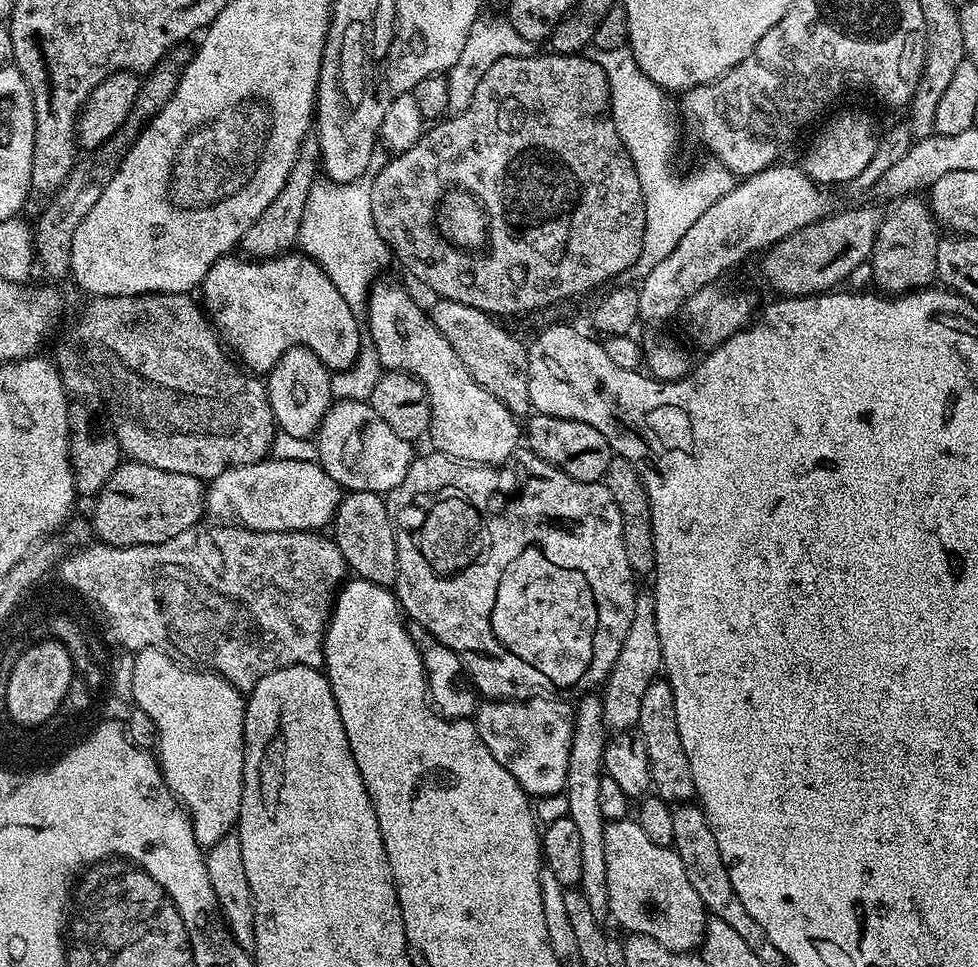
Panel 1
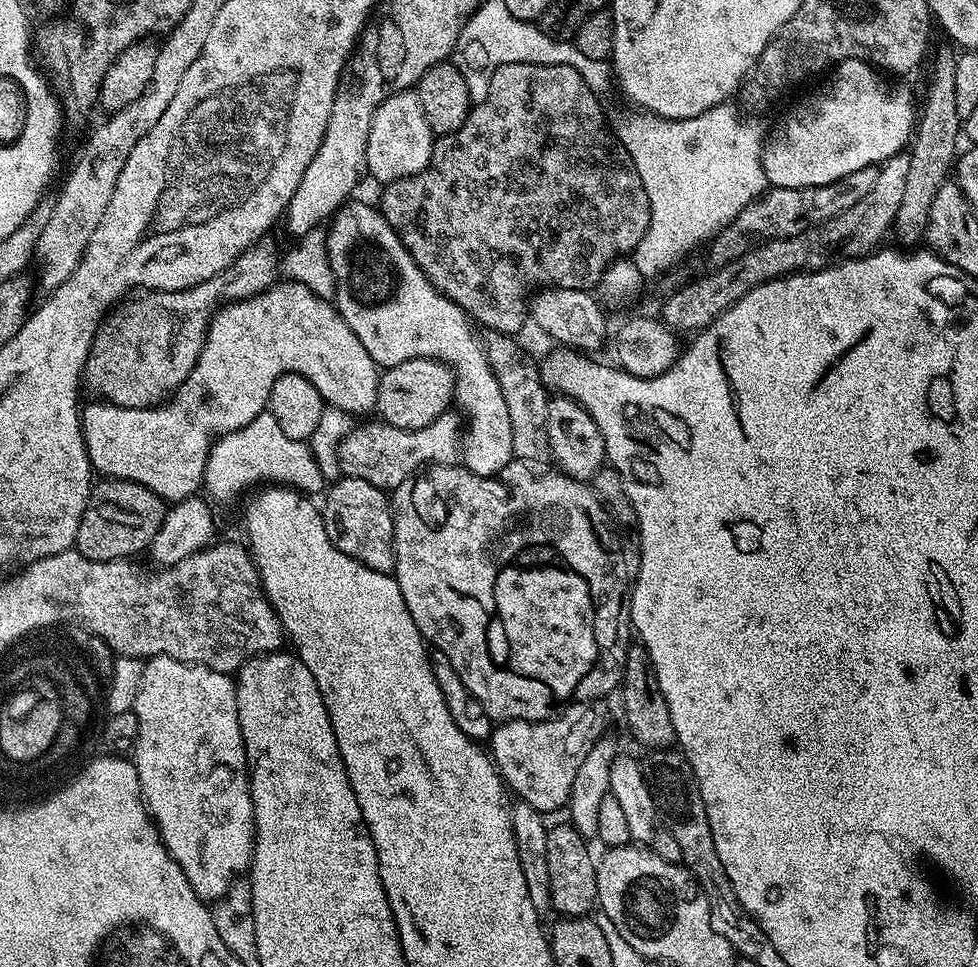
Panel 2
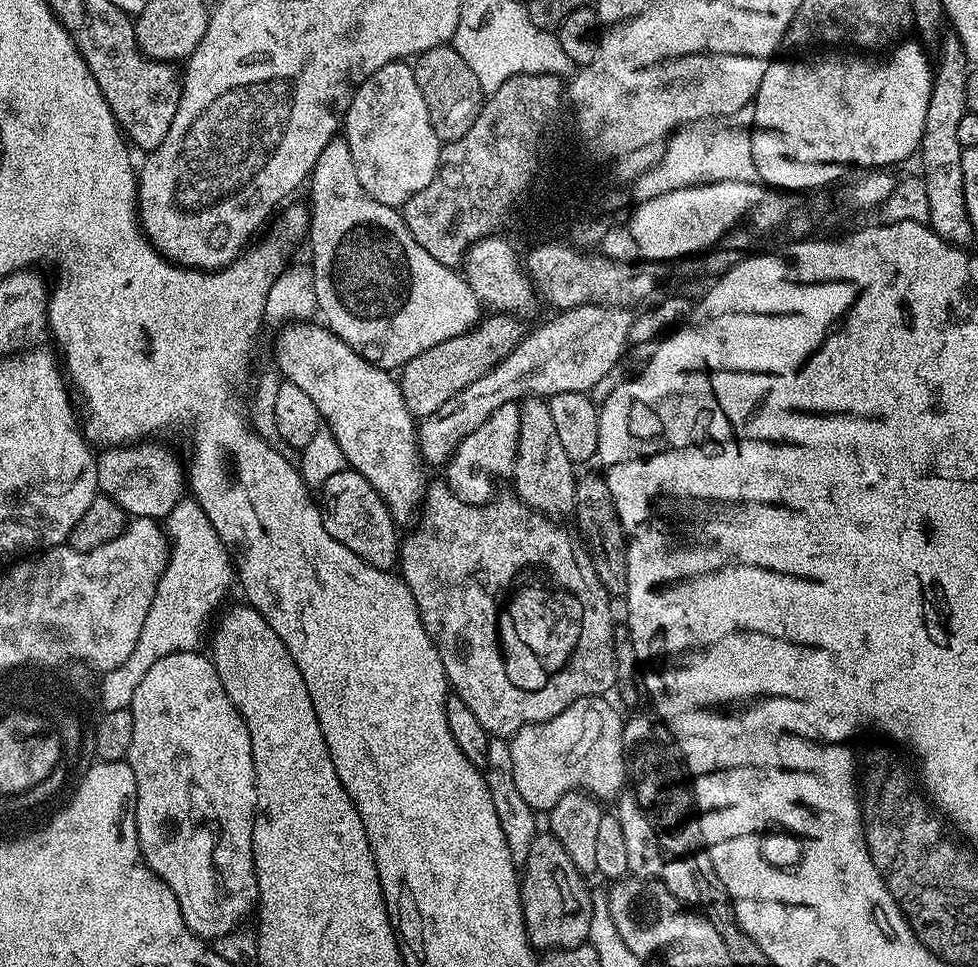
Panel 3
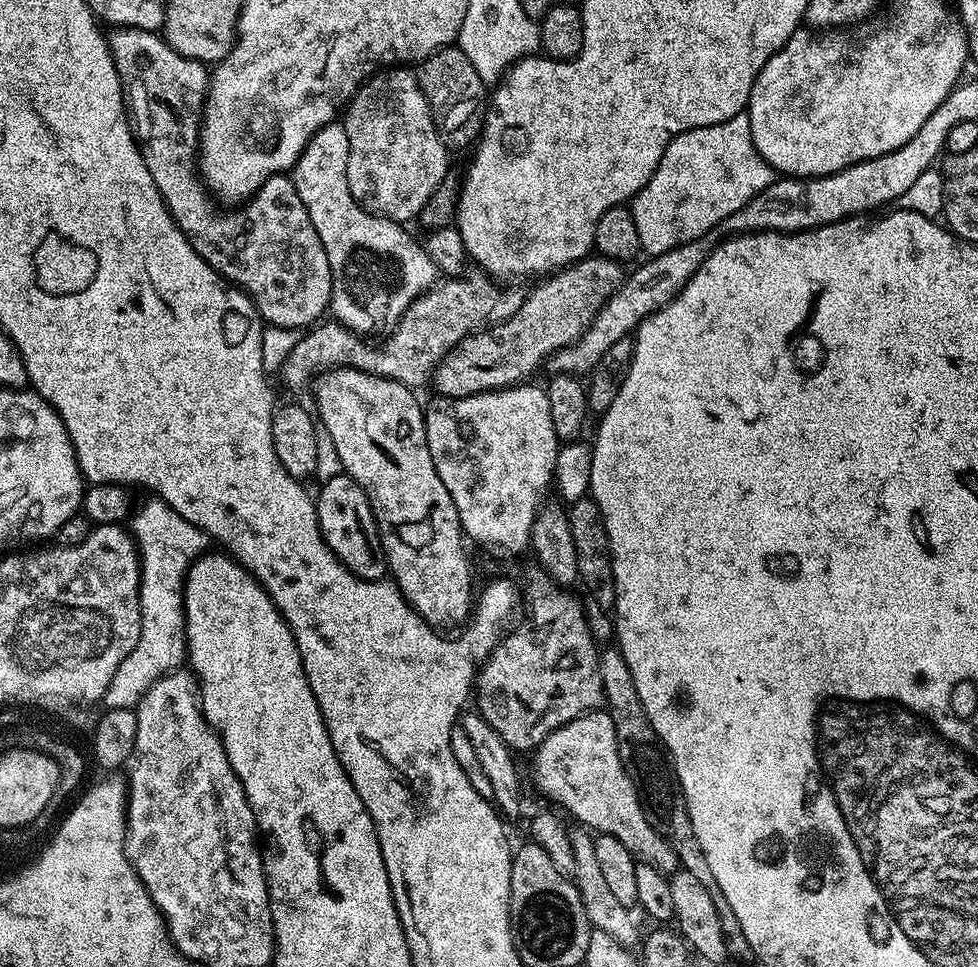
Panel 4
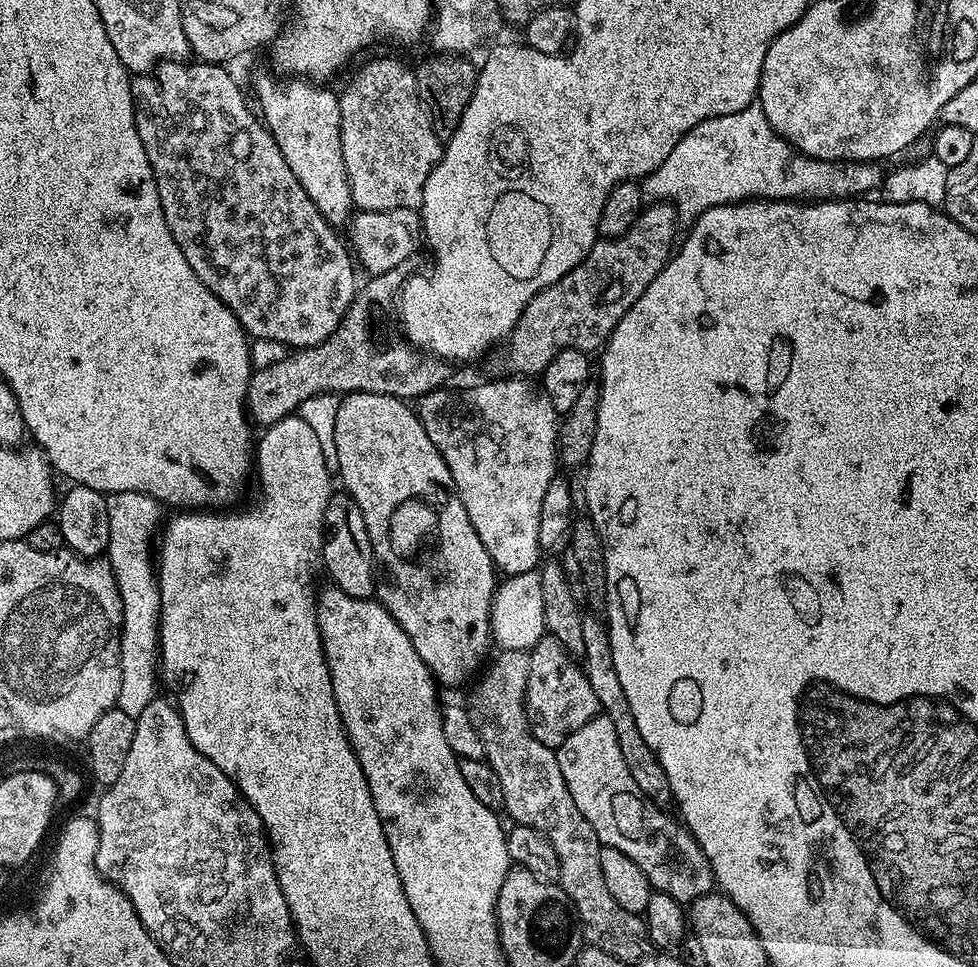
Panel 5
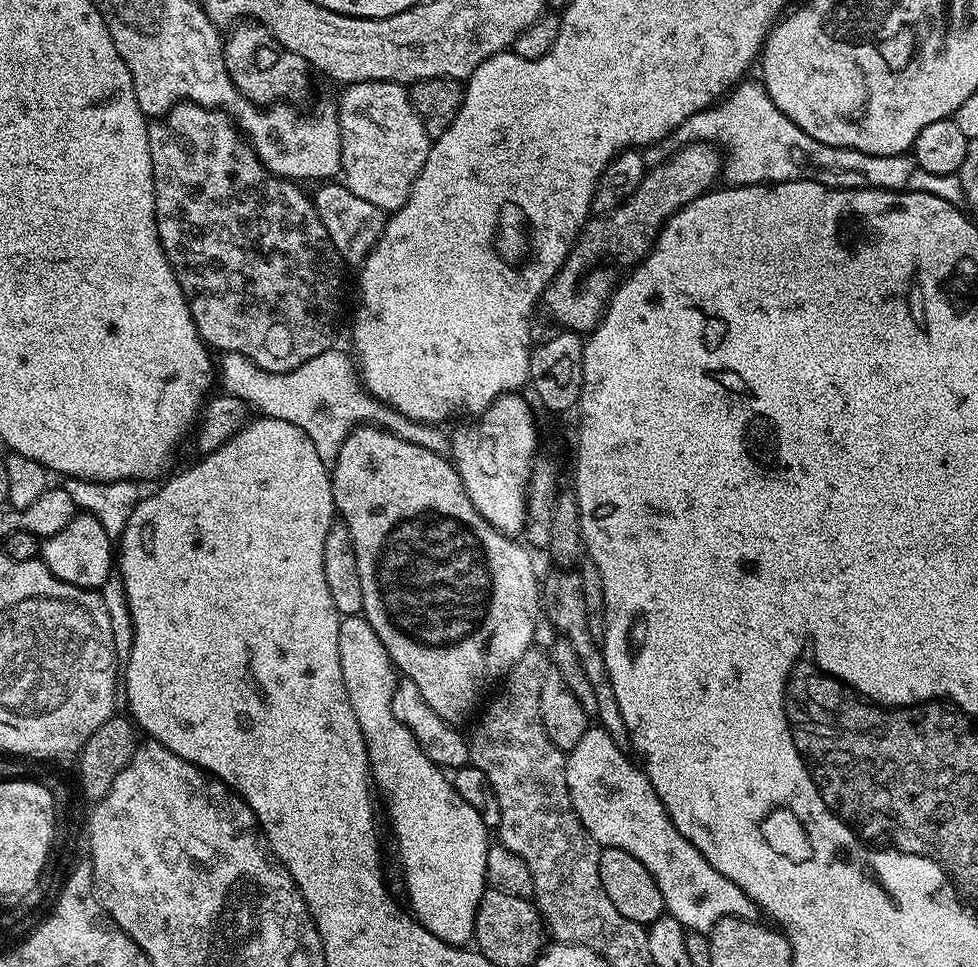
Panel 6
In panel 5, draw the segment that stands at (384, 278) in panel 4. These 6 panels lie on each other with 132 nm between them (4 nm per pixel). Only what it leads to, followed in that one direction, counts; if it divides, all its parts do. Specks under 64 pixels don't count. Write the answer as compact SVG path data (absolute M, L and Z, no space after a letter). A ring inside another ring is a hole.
M268 76L256 80L256 96L260 99L259 115L274 142L286 158L286 166L294 170L294 178L310 194L310 202L318 206L322 218L333 226L349 223L354 212L352 191L348 185L346 166L342 162L342 134L340 133L340 97L328 86L296 78L284 82L281 88Z

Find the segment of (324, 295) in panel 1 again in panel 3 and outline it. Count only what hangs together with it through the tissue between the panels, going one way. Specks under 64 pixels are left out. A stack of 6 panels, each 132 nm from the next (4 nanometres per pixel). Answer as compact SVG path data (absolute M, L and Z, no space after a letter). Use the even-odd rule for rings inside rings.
M292 322L275 333L275 367L287 383L299 386L318 406L327 431L342 446L347 467L362 474L380 492L393 520L404 526L421 511L426 491L417 421L408 411L391 371L366 362L327 326L317 324ZM137 442L99 453L96 483L99 495L113 500L129 517L163 521L186 492L186 468L164 444Z

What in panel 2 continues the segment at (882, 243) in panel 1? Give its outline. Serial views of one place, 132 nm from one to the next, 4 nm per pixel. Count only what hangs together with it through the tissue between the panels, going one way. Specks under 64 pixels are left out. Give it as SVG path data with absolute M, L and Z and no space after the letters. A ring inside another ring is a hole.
M949 45L946 46L937 50L930 66L924 104L921 103L917 126L908 150L909 176L906 178L905 191L892 227L893 233L896 232L899 240L906 244L921 241L929 220L930 203L934 200L939 186L947 181L958 152L956 144L960 142L962 117L955 105L956 54Z

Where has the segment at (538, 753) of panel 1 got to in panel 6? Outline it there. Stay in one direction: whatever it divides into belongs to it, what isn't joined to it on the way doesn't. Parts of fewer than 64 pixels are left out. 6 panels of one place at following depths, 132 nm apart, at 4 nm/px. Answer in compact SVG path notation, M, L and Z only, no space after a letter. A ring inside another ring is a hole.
M590 726L578 738L578 746L566 753L566 786L570 790L570 798L582 826L596 839L601 849L617 848L626 850L658 882L658 890L662 890L665 913L674 918L685 930L690 932L711 933L712 927L722 918L742 918L743 920L756 920L758 909L756 903L741 890L730 878L723 876L700 851L690 843L681 832L676 829L674 822L668 817L668 811L662 806L654 786L648 781L648 775L643 767L628 761L629 753L620 748L606 734L606 730L599 726Z

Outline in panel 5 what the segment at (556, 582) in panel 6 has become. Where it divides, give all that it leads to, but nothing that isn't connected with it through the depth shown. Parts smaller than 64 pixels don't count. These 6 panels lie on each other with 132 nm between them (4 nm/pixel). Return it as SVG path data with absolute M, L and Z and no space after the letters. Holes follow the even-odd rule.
M592 614L585 615L582 622L582 642L584 643L582 657L584 673L594 694L598 694L598 702L603 715L608 716L610 722L614 722L614 730L618 733L618 746L622 746L622 758L626 758L626 770L630 770L630 778L638 782L646 799L654 801L659 808L667 809L673 803L670 782L654 750L646 746L646 738L642 738L642 734L638 731L638 722L634 722L634 714L630 714L630 702L626 702L626 693L622 691L622 681L619 680L614 670L614 654L610 650L610 638L605 621Z

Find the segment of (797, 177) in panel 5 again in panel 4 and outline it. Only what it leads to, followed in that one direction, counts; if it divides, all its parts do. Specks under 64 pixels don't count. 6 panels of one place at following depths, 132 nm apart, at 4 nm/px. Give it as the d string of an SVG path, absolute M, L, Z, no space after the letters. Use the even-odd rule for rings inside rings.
M747 114L735 116L721 124L678 134L672 139L670 146L666 146L666 154L654 170L648 185L630 201L630 211L635 225L638 226L641 249L648 252L649 257L666 254L679 248L681 244L698 240L708 232L719 229L722 221L730 218L730 214L742 210L746 202L766 190L773 179L774 169L764 160L762 154L756 152Z

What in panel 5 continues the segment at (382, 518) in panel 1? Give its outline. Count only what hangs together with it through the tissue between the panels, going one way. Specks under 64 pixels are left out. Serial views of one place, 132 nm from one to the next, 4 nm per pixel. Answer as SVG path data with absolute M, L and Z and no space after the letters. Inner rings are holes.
M333 494L324 511L324 535L322 537L322 568L328 571L331 583L350 598L371 600L376 594L376 581L378 579L378 565L376 555L372 552L370 534L366 534L366 520L362 518L362 510L354 502L354 498L347 494Z

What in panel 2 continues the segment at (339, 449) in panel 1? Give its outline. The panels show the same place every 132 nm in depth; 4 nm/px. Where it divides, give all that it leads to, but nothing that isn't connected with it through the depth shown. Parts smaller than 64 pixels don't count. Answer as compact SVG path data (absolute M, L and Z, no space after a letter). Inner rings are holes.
M459 411L443 412L430 426L422 426L418 430L402 430L383 422L368 424L365 428L353 427L340 447L340 471L345 476L362 478L374 486L385 490L395 490L404 480L411 480L425 466L434 464L456 464L462 452L462 416Z

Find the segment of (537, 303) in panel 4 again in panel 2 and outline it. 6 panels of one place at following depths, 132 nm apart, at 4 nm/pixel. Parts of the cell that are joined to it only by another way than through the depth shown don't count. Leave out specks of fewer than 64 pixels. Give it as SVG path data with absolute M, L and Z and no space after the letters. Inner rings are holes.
M414 358L401 364L385 367L380 372L375 411L383 423L409 432L430 426L434 418L453 407L456 395L456 373L440 360Z

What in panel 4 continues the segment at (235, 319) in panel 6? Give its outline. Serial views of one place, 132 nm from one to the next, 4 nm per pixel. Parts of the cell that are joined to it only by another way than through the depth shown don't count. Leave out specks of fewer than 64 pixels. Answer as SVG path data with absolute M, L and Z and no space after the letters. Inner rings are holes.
M113 27L107 33L108 49L118 70L120 85L128 109L128 119L132 135L140 147L146 170L154 178L154 186L162 194L168 212L174 222L186 234L200 257L229 284L242 288L254 302L261 320L274 328L307 329L321 319L323 312L329 311L332 303L332 275L330 262L326 262L326 250L310 214L298 198L298 190L287 175L271 176L254 198L247 201L245 212L228 210L219 216L216 213L217 201L213 199L198 171L198 145L200 142L200 118L204 111L204 101L208 94L210 72L201 61L191 60L164 41L163 35L147 32L141 28Z

